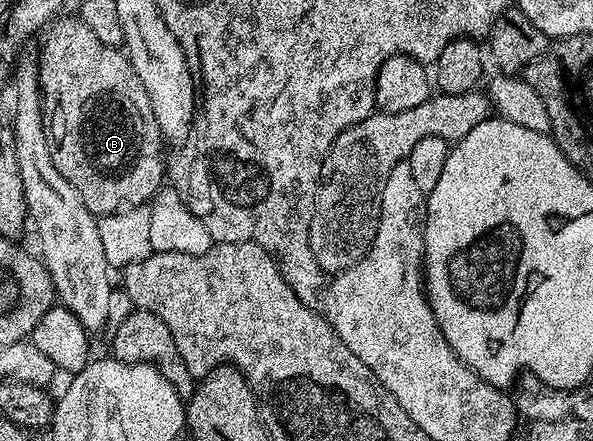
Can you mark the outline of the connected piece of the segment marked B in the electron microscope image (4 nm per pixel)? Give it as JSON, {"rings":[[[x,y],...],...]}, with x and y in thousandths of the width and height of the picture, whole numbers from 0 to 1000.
{"rings":[[[123,41],[123,45],[105,43],[93,43],[83,57],[81,70],[76,75],[76,82],[79,79],[78,93],[73,95],[71,109],[67,107],[66,134],[66,195],[71,200],[71,252],[76,256],[81,340],[86,342],[88,370],[99,385],[101,395],[126,424],[128,438],[140,451],[142,465],[164,494],[189,488],[192,481],[209,478],[212,472],[245,465],[258,454],[268,426],[275,424],[277,392],[283,381],[277,354],[273,363],[277,311],[273,297],[266,290],[263,268],[256,259],[256,240],[250,231],[250,213],[243,204],[236,177],[229,177],[229,159],[221,150],[219,132],[211,116],[201,113],[189,102],[177,102],[133,41]]]}

